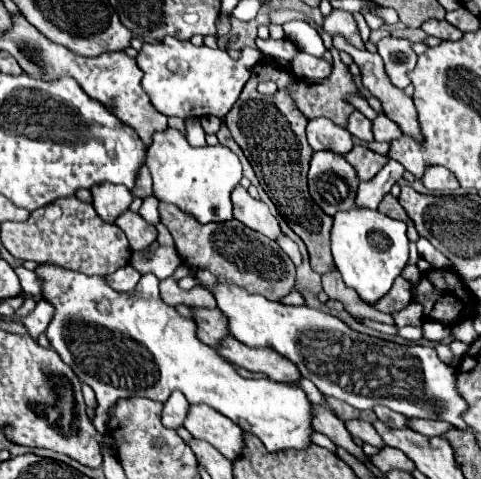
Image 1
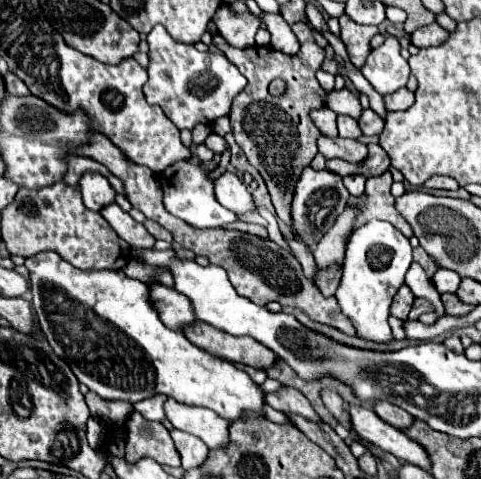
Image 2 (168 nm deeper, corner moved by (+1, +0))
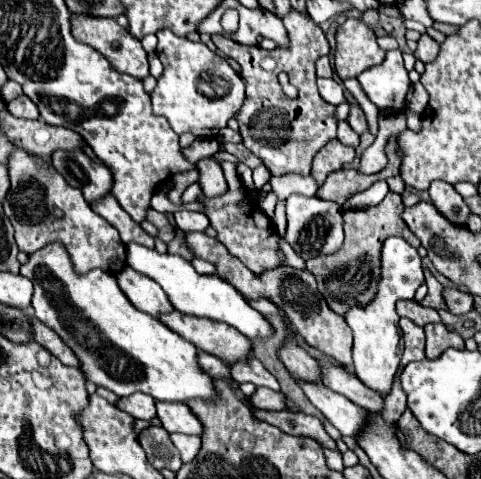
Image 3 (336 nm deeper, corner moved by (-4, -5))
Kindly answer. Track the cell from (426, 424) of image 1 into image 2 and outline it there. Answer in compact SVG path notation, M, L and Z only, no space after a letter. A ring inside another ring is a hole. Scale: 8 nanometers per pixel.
M375 403L375 413L377 413L385 423L389 423L389 425L393 425L393 427L397 427L397 429L409 429L409 427L415 423L413 415L409 415L407 411L399 409L399 407L393 405L393 403Z

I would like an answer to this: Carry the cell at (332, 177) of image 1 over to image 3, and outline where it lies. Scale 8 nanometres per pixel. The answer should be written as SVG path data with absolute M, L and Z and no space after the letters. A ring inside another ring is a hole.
M294 194L286 200L286 216L288 216L288 226L284 240L294 248L298 256L304 260L316 258L320 254L330 254L336 252L344 240L342 232L342 206L332 204L326 200L316 200L316 196L306 198L300 194Z

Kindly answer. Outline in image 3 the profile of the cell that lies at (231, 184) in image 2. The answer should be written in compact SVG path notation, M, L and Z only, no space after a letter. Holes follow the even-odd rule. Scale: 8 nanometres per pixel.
M208 156L208 158L198 160L196 166L198 166L196 170L200 172L198 184L200 184L202 192L204 192L204 196L214 198L214 196L220 196L220 194L226 192L228 184L226 184L226 180L224 180L220 162L216 162L212 156Z

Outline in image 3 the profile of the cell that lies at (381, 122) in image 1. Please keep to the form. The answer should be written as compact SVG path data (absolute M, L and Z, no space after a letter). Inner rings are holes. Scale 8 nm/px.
M352 104L350 106L350 114L346 118L346 122L350 124L350 128L356 132L356 134L362 134L368 130L368 124L366 124L366 118L364 118L364 112L358 104Z

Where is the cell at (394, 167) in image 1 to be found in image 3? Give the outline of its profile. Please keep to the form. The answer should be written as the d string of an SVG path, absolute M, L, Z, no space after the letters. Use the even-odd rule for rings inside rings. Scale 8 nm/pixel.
M400 318L400 328L402 328L402 332L404 332L406 348L404 348L404 356L402 356L400 370L398 370L396 378L400 378L400 372L402 372L402 368L404 368L408 362L424 358L424 328L420 328L418 324L414 324L414 322L408 320L408 318Z

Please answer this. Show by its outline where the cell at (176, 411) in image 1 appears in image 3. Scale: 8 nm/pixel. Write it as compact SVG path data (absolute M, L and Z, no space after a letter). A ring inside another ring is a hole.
M136 392L134 396L118 398L116 408L124 410L140 420L152 420L156 416L156 400L152 400L152 396L140 394L140 392Z

